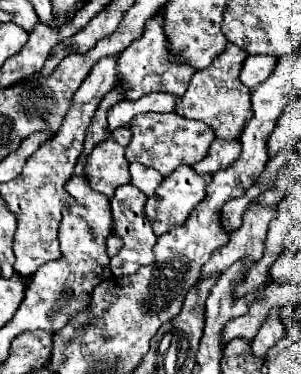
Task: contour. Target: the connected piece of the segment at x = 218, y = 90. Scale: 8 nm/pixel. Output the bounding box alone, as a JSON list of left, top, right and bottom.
[175,42,253,142]

